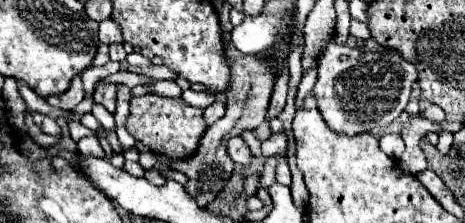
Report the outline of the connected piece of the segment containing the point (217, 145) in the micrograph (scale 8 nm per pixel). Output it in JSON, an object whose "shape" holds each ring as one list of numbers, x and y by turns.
{"shape":[[224,32,224,48,226,48,226,56,232,58,232,82,228,82,228,90,224,90,224,94,228,96,226,116,216,120,206,130,204,138,200,140,200,148,192,158,174,164,178,172,184,172,188,176,190,182,186,184,186,190,200,202,200,206,208,206,218,196,218,192,224,188,224,184,228,182,234,170,234,162,226,152,226,142,232,136,240,136,246,130,256,130,264,122,266,108,272,96,272,86,274,86,274,70,270,62,266,62,260,56,244,56,242,52,238,52,230,44,230,32]]}

